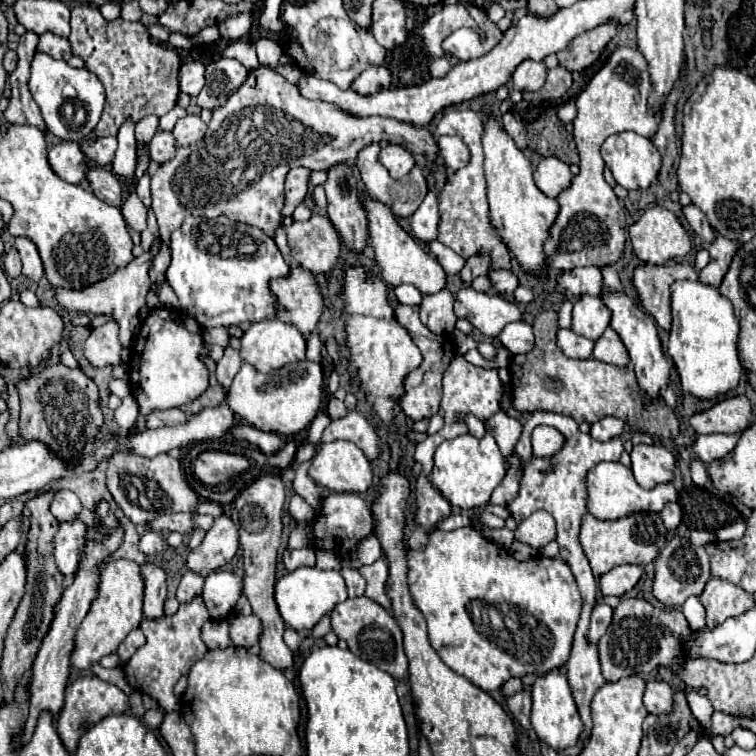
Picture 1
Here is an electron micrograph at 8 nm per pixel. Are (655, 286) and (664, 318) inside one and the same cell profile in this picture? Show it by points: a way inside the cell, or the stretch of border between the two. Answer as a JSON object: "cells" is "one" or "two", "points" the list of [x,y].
{"cells":"one","points":[[664,300]]}

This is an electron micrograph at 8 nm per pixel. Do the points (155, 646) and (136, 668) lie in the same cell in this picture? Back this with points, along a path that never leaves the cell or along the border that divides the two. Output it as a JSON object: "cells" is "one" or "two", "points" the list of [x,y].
{"cells":"one","points":[[143,658]]}

